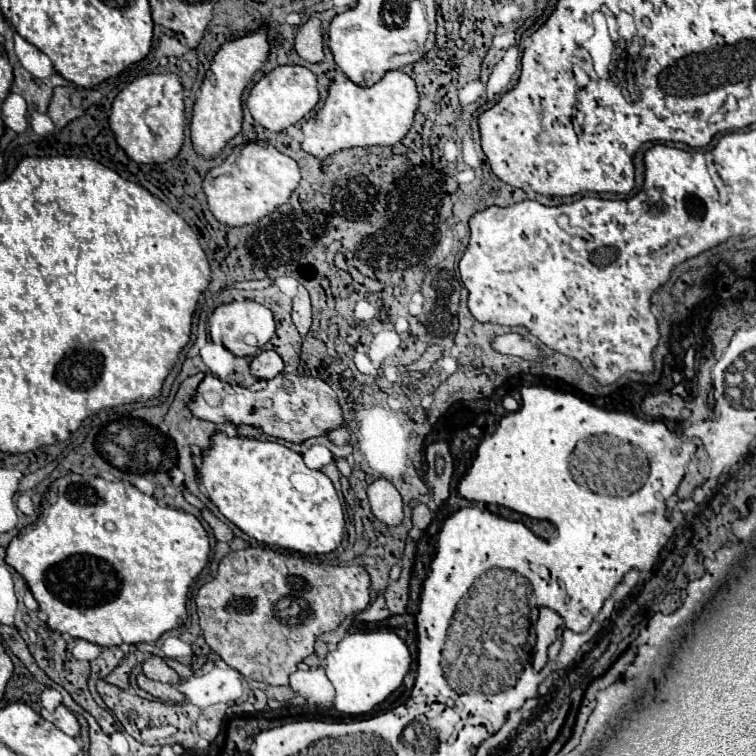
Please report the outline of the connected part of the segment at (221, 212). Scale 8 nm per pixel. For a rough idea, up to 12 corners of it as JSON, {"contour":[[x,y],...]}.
{"contour":[[267,142],[235,146],[207,172],[209,210],[255,224],[299,186],[293,158]]}

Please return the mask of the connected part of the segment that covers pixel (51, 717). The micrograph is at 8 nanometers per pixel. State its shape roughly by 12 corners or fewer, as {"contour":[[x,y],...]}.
{"contour":[[65,706],[55,712],[41,710],[45,720],[59,730],[77,736],[79,722]]}

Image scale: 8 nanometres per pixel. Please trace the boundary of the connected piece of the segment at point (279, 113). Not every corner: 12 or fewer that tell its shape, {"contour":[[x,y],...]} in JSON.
{"contour":[[277,66],[249,92],[247,108],[281,132],[319,102],[305,66]]}

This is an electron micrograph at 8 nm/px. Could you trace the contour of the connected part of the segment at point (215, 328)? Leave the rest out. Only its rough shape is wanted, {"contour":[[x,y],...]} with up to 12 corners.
{"contour":[[253,300],[221,304],[211,340],[255,356],[273,336],[271,310]]}

